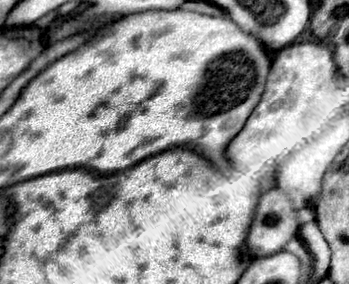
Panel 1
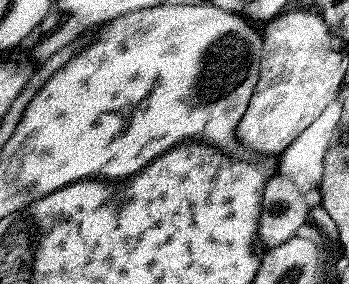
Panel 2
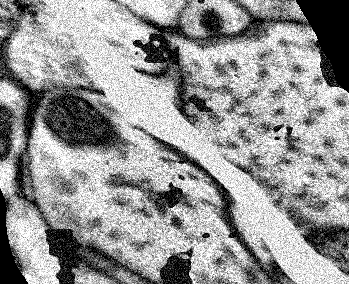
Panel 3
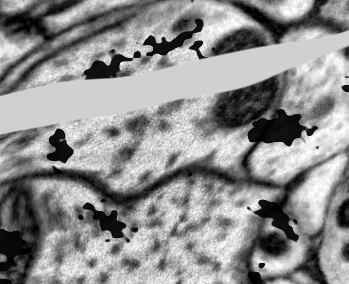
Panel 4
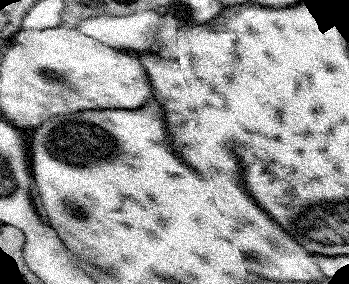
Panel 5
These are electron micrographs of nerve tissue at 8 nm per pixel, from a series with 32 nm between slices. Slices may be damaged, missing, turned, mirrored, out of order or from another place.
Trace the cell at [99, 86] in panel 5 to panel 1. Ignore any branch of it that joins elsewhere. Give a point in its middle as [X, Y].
[306, 95]

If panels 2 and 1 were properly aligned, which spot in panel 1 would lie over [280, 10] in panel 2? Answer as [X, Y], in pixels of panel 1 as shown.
[294, 37]

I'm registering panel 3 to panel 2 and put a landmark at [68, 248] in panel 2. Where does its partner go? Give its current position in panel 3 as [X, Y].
[324, 200]

